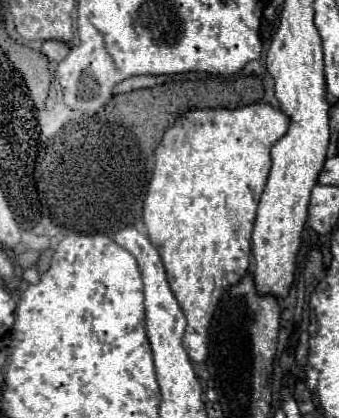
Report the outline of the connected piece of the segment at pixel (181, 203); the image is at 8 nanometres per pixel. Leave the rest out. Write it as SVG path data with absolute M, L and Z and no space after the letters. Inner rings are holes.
M253 103L253 105L245 105L239 109L195 109L195 111L187 111L185 115L181 115L173 127L169 127L153 153L153 177L147 189L147 199L143 205L143 219L147 225L147 233L151 243L157 247L163 263L165 263L165 271L167 271L167 281L171 285L173 295L177 297L185 317L187 317L187 329L185 329L185 337L183 337L183 345L191 357L193 363L202 363L208 356L208 331L214 314L214 311L223 295L225 289L229 289L231 285L239 283L247 273L249 273L249 263L251 263L251 231L253 231L253 221L255 221L255 213L257 213L257 203L261 199L263 187L267 183L269 177L269 169L271 169L271 147L275 141L279 141L289 129L289 117L281 111L271 107L269 103ZM215 221L221 221L221 229L215 229Z

